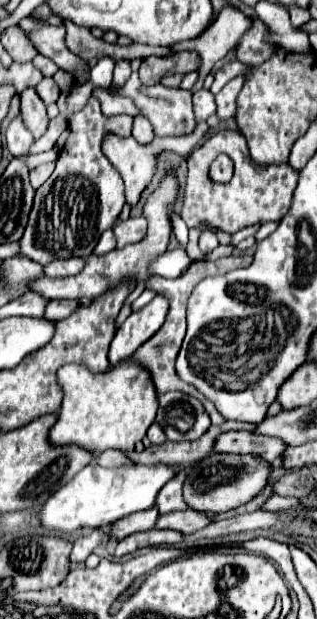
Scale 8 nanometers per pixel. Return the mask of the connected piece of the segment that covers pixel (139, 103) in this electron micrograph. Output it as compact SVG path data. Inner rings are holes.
M131 73L131 77L127 79L125 85L121 87L115 87L111 85L109 87L109 93L113 95L121 95L121 97L129 97L135 107L139 109L141 115L145 115L153 129L155 129L155 135L157 137L167 137L167 135L189 135L193 133L195 129L195 117L192 105L192 94L187 89L171 89L171 87L165 87L165 85L153 85L153 87L147 87L139 81L137 73Z

